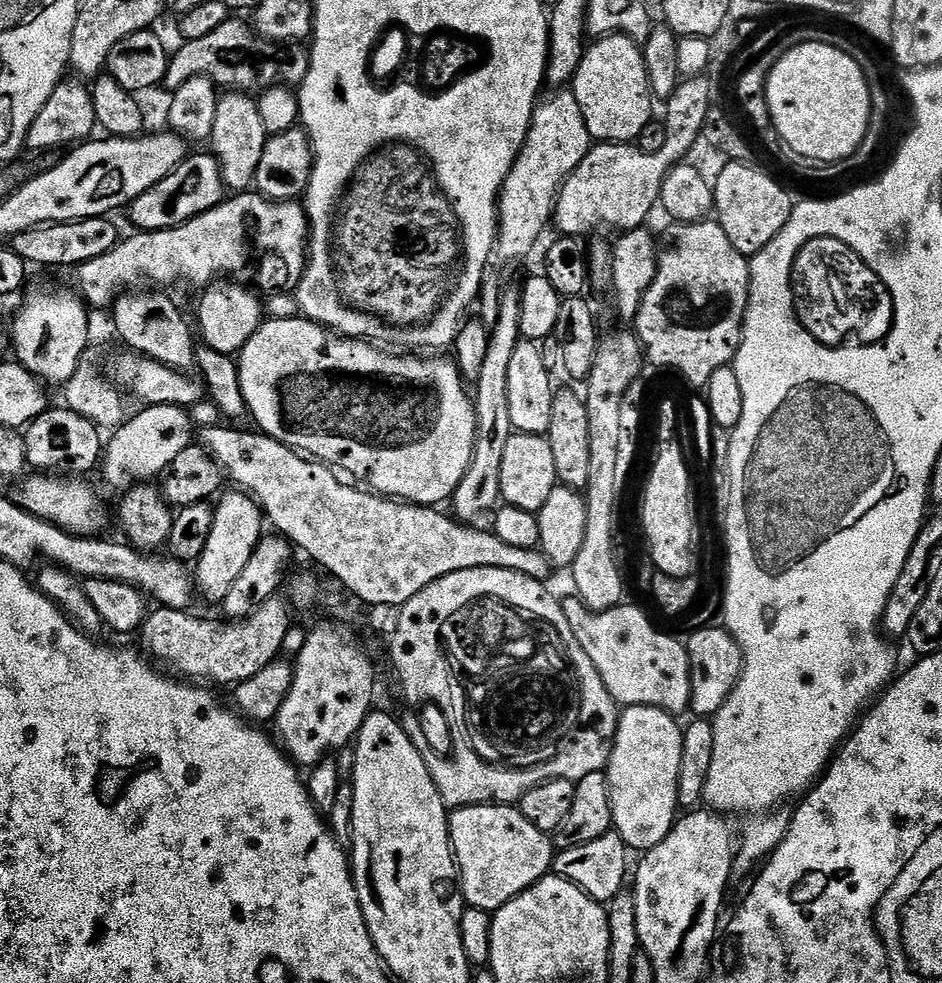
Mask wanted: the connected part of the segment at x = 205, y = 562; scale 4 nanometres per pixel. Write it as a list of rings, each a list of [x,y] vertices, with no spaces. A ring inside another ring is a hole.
[[[225,491],[219,497],[220,505],[215,505],[213,525],[210,526],[205,549],[202,550],[200,558],[194,564],[194,584],[199,595],[201,592],[210,603],[216,606],[223,605],[231,586],[237,581],[239,574],[254,554],[262,533],[265,531],[263,528],[266,528],[265,517],[257,504],[245,492],[231,491],[228,493]]]

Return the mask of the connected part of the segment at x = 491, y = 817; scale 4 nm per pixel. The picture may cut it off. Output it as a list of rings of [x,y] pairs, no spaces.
[[[507,804],[468,805],[448,817],[448,837],[456,855],[460,895],[469,908],[494,913],[506,902],[549,875],[554,845],[549,833],[538,830],[520,812]]]

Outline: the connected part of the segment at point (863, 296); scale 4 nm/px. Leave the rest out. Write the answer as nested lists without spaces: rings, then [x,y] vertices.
[[[825,238],[802,242],[802,252],[793,255],[790,286],[798,322],[822,346],[846,346],[848,342],[856,342],[858,346],[874,346],[876,338],[892,330],[894,298],[886,282],[882,282],[882,278],[878,278],[878,274],[874,274],[874,270],[870,270],[864,259],[850,250],[844,240]]]

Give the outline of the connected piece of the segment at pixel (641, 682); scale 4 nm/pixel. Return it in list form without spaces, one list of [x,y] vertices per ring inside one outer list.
[[[579,598],[565,599],[566,619],[598,670],[606,690],[618,705],[650,706],[673,714],[687,713],[691,702],[688,649],[672,636],[659,632],[640,608],[621,602],[605,612],[592,612]]]

